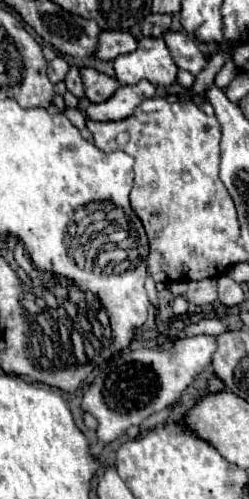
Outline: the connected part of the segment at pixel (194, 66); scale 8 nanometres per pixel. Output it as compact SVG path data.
M168 30L160 38L164 38L164 44L168 46L178 68L188 70L196 76L206 66L206 56L198 50L194 38L188 38L188 34Z

